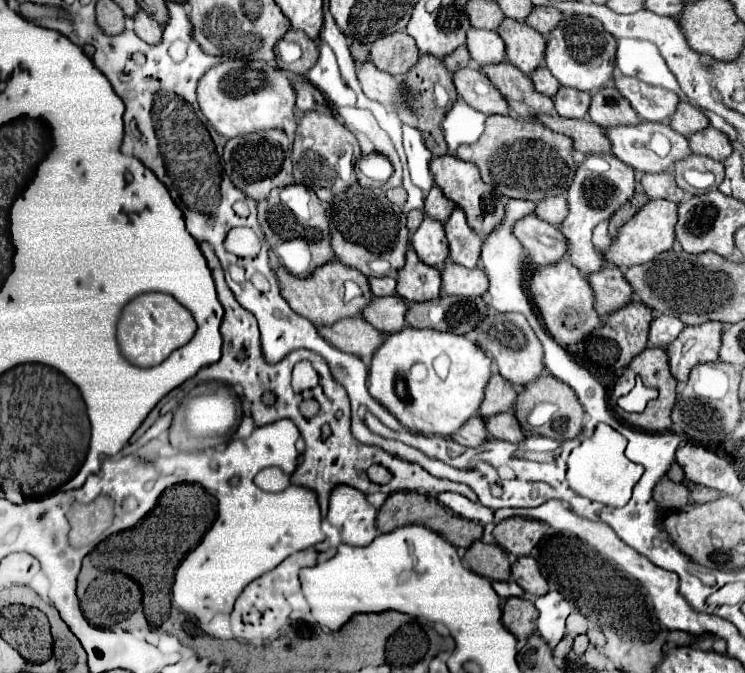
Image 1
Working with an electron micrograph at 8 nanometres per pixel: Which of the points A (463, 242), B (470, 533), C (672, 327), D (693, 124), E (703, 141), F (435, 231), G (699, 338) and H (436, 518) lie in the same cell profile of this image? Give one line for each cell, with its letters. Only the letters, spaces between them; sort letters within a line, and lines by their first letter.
A
B H
C
D
E
F
G

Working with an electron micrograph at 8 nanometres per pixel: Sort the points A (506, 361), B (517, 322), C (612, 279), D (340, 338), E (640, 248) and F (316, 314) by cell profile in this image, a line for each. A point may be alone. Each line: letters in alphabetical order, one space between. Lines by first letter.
A B
C
D
E
F

